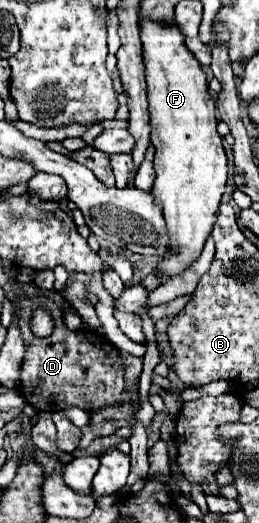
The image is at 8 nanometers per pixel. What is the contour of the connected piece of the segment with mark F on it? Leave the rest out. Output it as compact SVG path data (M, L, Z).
M139 21L141 43L143 43L143 65L145 65L145 81L147 81L147 99L151 113L151 145L155 147L155 171L157 179L151 189L151 195L163 205L163 215L167 221L167 231L171 235L171 255L161 259L155 273L163 279L183 273L203 251L207 237L211 235L211 227L215 223L215 211L219 209L219 201L227 181L227 157L223 151L223 141L217 135L217 117L215 117L215 101L209 95L207 75L195 55L185 47L185 35L177 29L175 23L161 21Z

